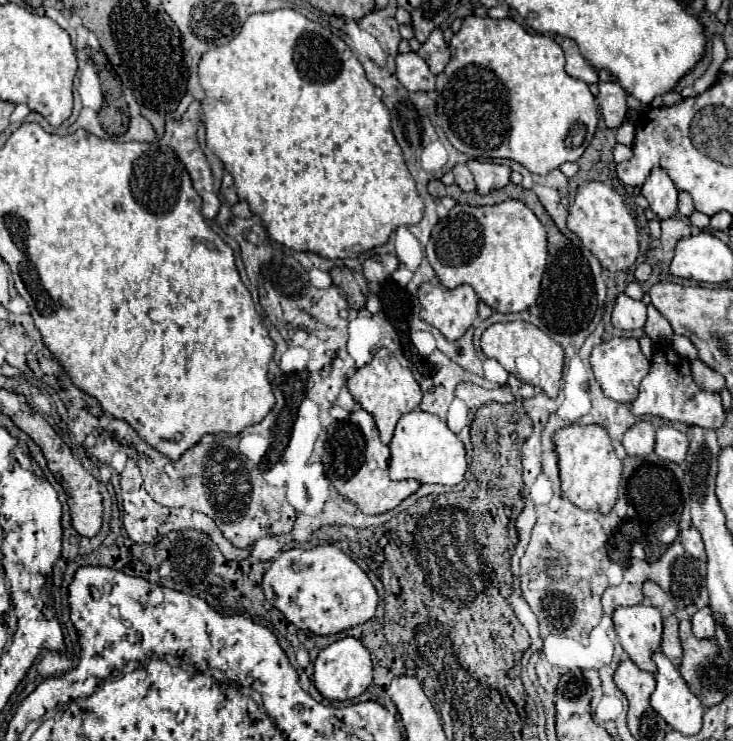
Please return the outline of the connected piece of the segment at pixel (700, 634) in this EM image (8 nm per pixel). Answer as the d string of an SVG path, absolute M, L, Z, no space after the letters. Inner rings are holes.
M709 606L701 608L701 610L691 618L691 622L693 622L693 634L695 634L697 638L713 638L713 636L715 636L715 620L713 620L713 616L711 616L711 608L709 608Z

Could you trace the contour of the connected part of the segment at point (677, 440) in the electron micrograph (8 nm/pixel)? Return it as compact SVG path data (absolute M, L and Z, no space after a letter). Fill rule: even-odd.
M659 426L655 434L655 454L681 464L687 456L689 448L689 438L687 434L671 428L671 426Z

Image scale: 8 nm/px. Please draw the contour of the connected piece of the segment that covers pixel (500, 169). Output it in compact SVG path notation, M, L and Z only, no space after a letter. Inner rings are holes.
M469 160L467 168L475 176L475 184L477 184L477 192L479 194L489 194L493 190L499 190L499 188L507 186L509 176L511 176L509 166L505 166L505 164Z

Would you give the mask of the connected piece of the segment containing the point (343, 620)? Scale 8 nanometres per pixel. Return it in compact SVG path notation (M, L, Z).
M333 544L281 552L263 576L263 590L269 604L281 610L291 624L321 636L333 636L371 620L379 604L377 590L367 574Z

